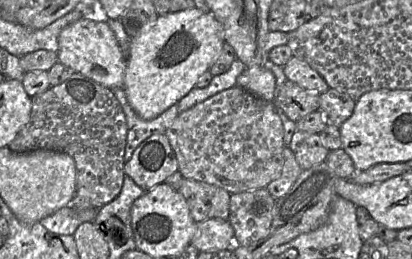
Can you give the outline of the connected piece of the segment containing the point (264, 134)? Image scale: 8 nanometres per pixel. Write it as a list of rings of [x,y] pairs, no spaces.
[[[236,85],[233,88],[221,91],[213,95],[212,97],[208,98],[207,100],[195,105],[191,109],[180,113],[174,120],[172,125],[166,130],[165,134],[172,147],[172,150],[175,153],[178,162],[178,170],[181,173],[181,175],[186,179],[193,179],[199,182],[215,185],[220,188],[223,188],[230,194],[234,194],[265,188],[270,182],[276,180],[281,175],[284,163],[284,128],[282,125],[282,121],[279,115],[277,114],[276,107],[274,106],[273,102],[259,98],[253,95],[252,93],[244,90],[243,88],[239,87],[238,85]]]

